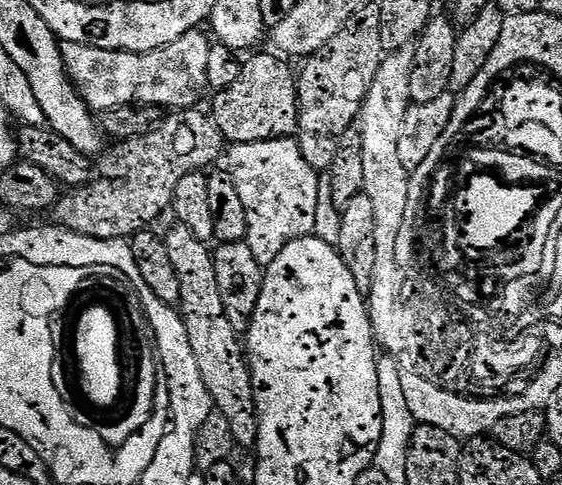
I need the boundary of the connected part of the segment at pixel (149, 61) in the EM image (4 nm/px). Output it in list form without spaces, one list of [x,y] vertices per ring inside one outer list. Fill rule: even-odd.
[[[203,30],[186,32],[177,42],[152,52],[114,52],[108,48],[85,48],[68,40],[59,49],[71,75],[71,81],[79,89],[88,108],[106,114],[126,104],[155,104],[168,110],[191,110],[208,91],[209,54],[212,41]]]

